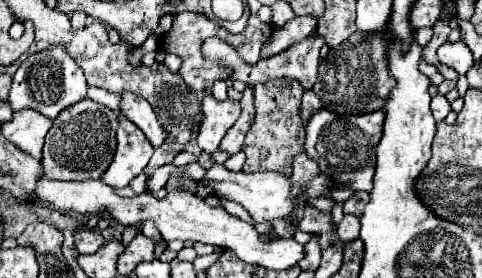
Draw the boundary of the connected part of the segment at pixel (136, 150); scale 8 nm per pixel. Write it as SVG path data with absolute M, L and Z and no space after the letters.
M120 116L118 148L110 168L102 176L102 182L106 182L112 188L128 186L130 180L146 168L152 154L154 154L154 146L150 146L142 130L124 116Z

